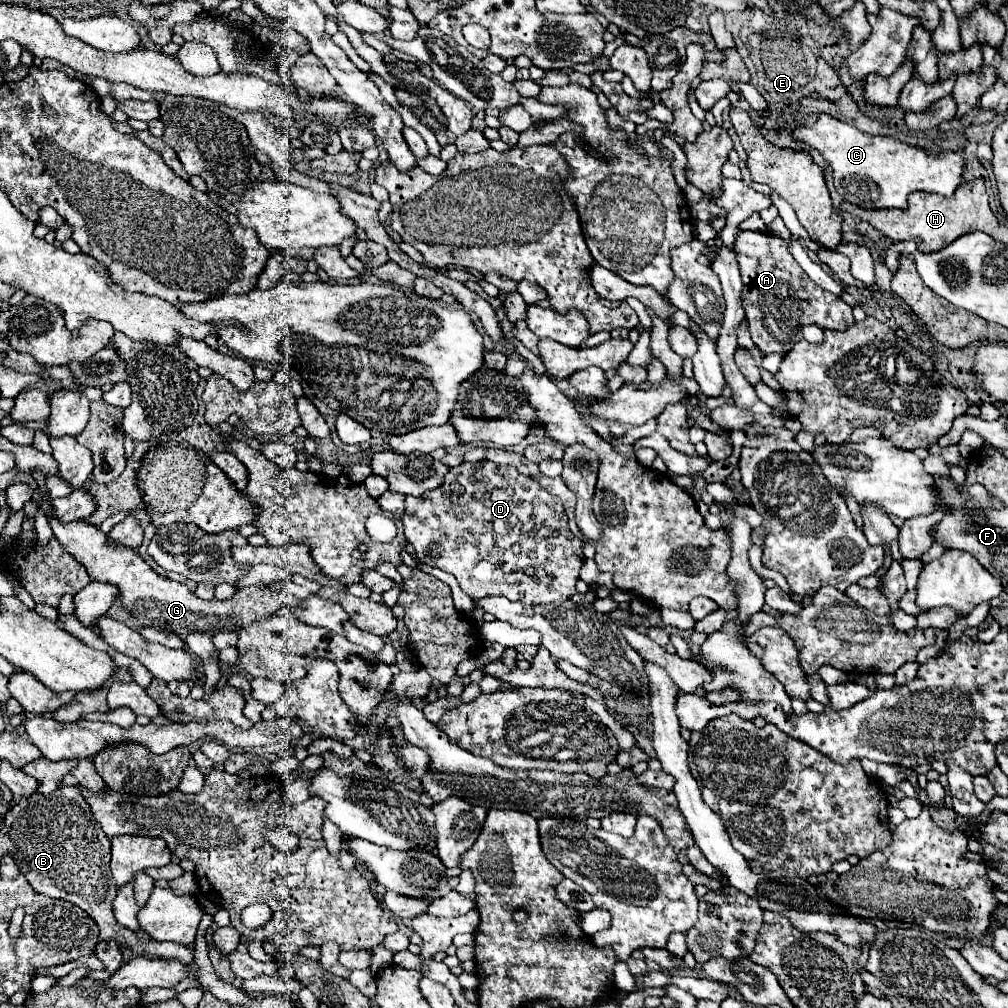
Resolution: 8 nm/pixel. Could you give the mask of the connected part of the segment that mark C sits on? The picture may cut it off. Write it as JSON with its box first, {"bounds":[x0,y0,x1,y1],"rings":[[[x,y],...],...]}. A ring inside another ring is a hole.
{"bounds":[795,114,965,208],"rings":[[[821,114],[817,124],[811,128],[795,128],[795,140],[807,142],[817,148],[821,156],[833,168],[833,180],[837,192],[851,204],[861,208],[905,208],[907,196],[915,190],[937,192],[953,196],[961,186],[965,154],[963,150],[947,150],[941,154],[929,154],[923,148],[909,146],[891,136],[877,136],[857,130],[829,114]]]}

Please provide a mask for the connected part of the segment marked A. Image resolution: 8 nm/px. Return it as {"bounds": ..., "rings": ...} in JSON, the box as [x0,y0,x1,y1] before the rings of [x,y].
{"bounds":[735,230,853,354],"rings":[[[739,230],[735,242],[739,272],[743,278],[743,308],[755,346],[763,354],[787,354],[799,342],[803,324],[817,324],[819,328],[847,330],[853,322],[851,306],[839,296],[819,288],[795,262],[787,250],[787,242],[769,232]]]}

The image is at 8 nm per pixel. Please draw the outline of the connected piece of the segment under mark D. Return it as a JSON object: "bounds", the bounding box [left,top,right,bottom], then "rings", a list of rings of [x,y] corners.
{"bounds":[401,460,583,604],"rings":[[[487,460],[477,464],[463,462],[449,470],[441,488],[429,490],[419,498],[405,498],[401,520],[417,560],[453,574],[473,600],[491,594],[523,604],[547,604],[563,602],[575,594],[575,582],[583,564],[583,542],[569,530],[561,500],[511,466],[497,466]]]}

